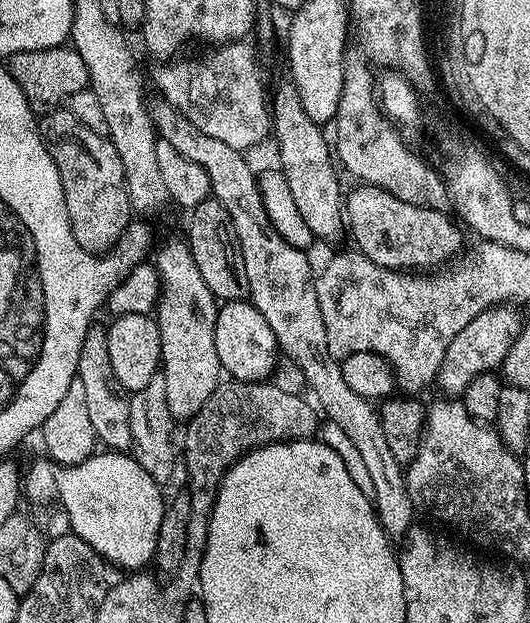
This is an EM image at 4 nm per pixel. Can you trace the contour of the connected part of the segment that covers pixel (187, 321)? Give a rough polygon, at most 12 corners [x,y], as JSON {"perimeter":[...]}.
{"perimeter":[[182,237],[158,246],[159,374],[174,421],[223,380],[219,304]]}

